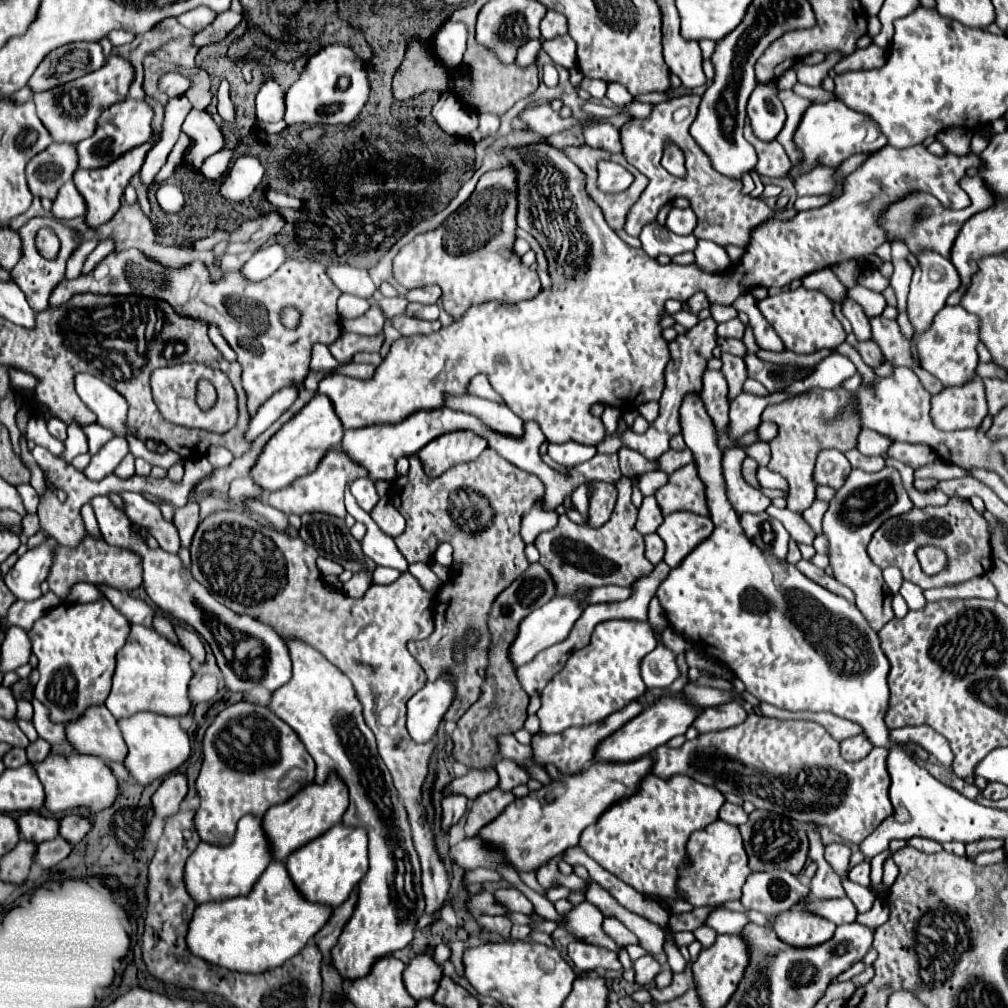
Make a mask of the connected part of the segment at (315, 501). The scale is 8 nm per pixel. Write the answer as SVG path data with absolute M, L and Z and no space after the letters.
M328 451L318 467L304 477L298 477L290 487L284 487L274 493L264 493L260 497L242 497L242 501L260 501L266 503L286 515L304 515L304 513L328 513L336 517L346 517L346 507L344 507L344 489L348 481L354 481L356 475L366 475L366 471L356 465L346 453L342 451Z

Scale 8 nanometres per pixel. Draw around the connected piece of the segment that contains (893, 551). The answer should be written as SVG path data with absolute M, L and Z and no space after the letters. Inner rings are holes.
M948 499L944 507L922 507L922 509L914 507L908 513L892 517L880 525L880 529L874 533L868 545L868 555L882 569L890 565L898 567L906 581L916 583L922 589L962 583L972 577L984 575L992 567L988 521L976 513L976 509L970 505L968 499ZM926 545L938 547L946 553L948 559L946 569L938 575L922 573L916 551Z

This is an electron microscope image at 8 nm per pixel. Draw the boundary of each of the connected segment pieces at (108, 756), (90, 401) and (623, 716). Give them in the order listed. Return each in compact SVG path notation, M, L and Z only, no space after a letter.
M94 705L78 721L68 723L66 737L78 753L96 755L112 763L126 759L126 743L118 723L104 705Z
M78 373L76 375L76 391L80 397L84 397L84 405L96 413L98 423L112 429L114 435L134 435L130 429L126 429L126 399L112 389L106 381L100 377L94 377L90 373Z
M634 701L634 703L628 703L622 711L616 711L614 715L610 715L608 719L602 719L602 723L592 723L592 727L570 727L566 729L562 735L546 735L546 733L536 733L532 737L532 749L534 749L534 759L540 763L540 765L546 765L546 763L552 763L556 765L556 769L560 773L566 773L566 775L572 775L572 773L578 773L582 771L582 767L588 767L590 765L590 759L592 759L592 753L596 749L596 745L612 735L616 729L620 729L626 721L634 719L638 713L642 711L642 701Z

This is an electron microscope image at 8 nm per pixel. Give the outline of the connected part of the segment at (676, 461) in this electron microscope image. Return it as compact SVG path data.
M682 449L682 451L666 451L666 455L662 455L662 459L656 461L658 469L664 471L666 475L672 475L678 467L684 467L686 463L692 463L692 451L690 449Z

